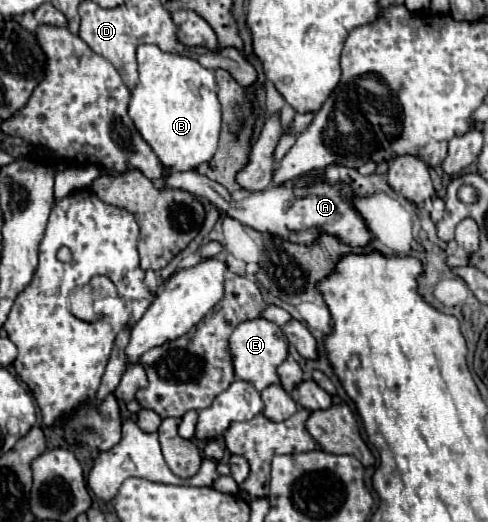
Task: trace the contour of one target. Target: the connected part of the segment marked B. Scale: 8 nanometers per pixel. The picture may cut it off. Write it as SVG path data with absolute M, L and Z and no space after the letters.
M141 44L137 48L139 84L129 102L129 116L137 132L151 144L163 166L195 170L213 158L221 128L221 106L217 100L217 82L213 72L197 60L179 54L161 52L157 46Z

